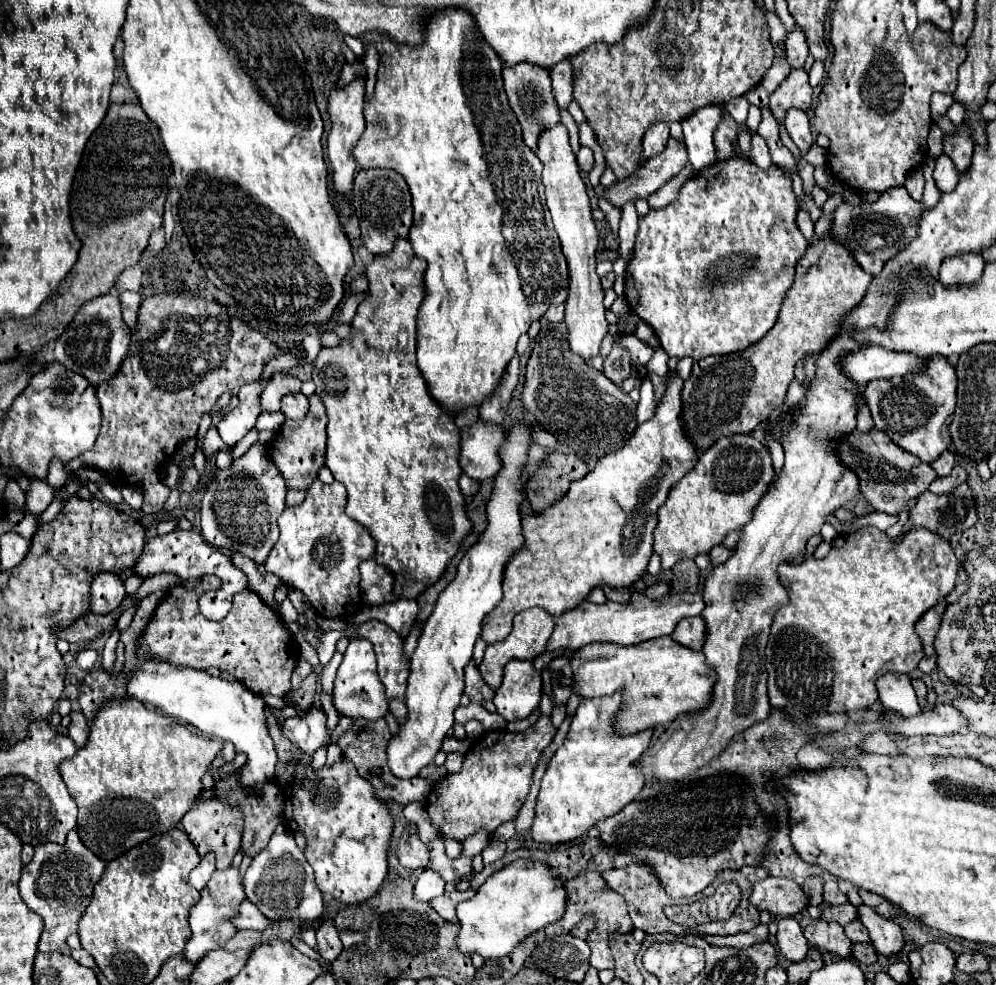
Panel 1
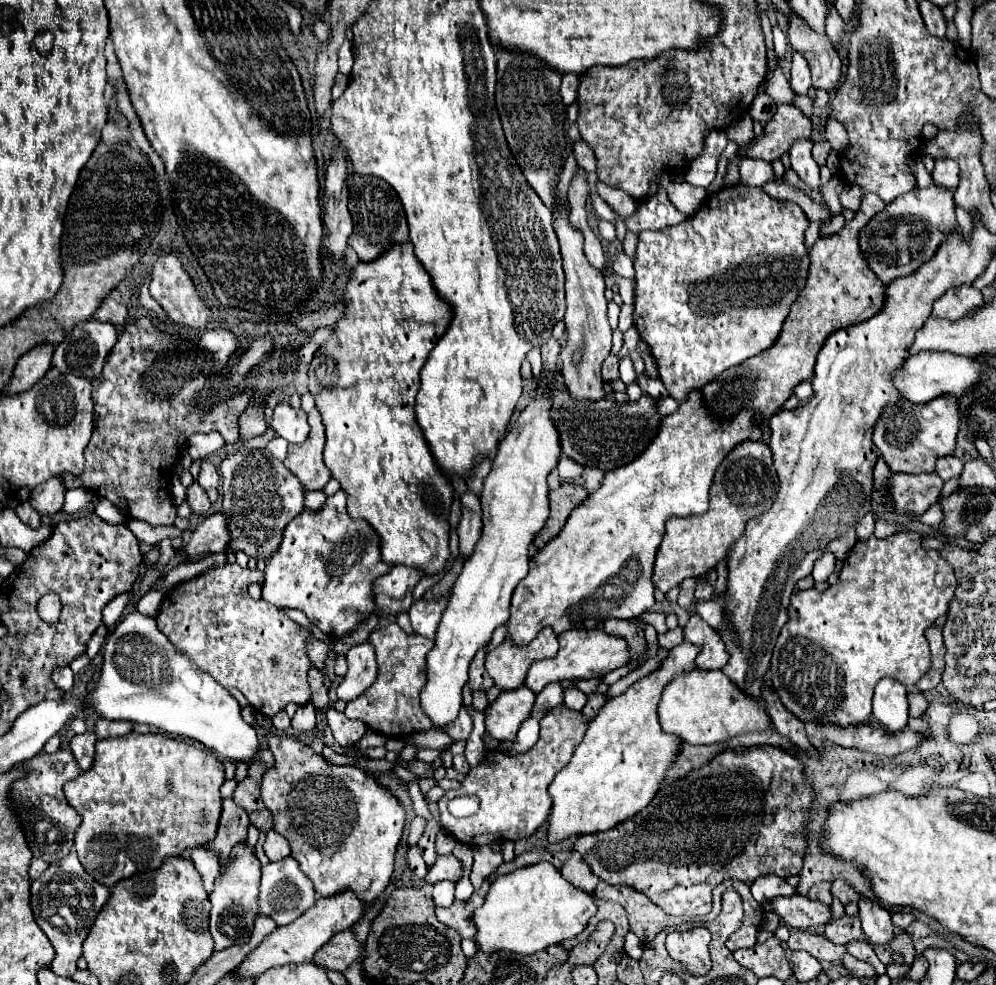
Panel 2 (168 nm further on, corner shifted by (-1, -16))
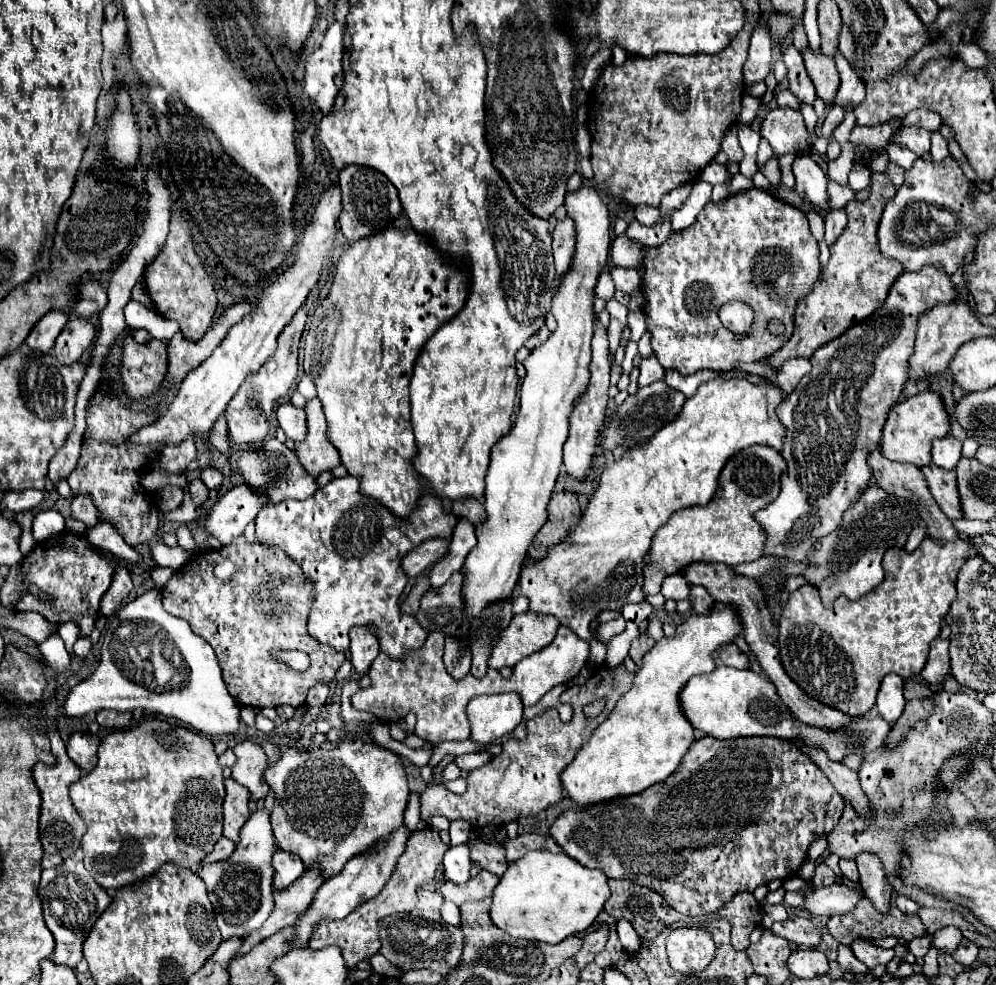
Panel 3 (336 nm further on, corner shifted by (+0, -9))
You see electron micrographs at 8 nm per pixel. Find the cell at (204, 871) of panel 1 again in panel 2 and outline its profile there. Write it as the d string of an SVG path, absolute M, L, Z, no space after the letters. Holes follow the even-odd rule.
M199 848L199 850L189 850L185 854L185 858L193 862L197 872L201 874L205 890L211 894L213 892L213 882L215 882L219 870L221 870L221 860L219 860L217 852L209 850L209 848Z

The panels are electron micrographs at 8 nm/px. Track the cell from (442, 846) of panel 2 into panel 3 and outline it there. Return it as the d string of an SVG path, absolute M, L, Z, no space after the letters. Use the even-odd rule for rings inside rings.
M426 827L422 831L414 831L412 837L408 839L406 851L400 855L400 859L396 863L396 869L394 869L392 877L388 879L384 889L376 895L376 899L368 901L366 905L360 905L346 919L322 921L314 929L314 935L312 935L310 943L308 943L308 947L310 949L324 949L324 947L330 947L330 945L340 947L344 963L348 965L348 969L352 969L360 961L370 959L372 955L376 955L378 949L380 949L380 941L378 941L380 919L384 919L388 915L394 915L394 913L404 913L404 911L412 911L414 909L414 905L418 901L418 897L416 897L418 885L422 885L424 881L434 877L434 871L442 863L442 857L444 857L446 851L448 851L448 845L442 843L442 839L438 835L438 829Z

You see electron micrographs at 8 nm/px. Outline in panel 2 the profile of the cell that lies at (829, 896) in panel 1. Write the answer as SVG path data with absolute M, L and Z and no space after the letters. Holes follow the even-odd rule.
M835 880L831 892L833 892L833 896L837 896L843 904L847 904L847 902L857 902L857 900L859 900L855 888L849 888L849 884L845 884L845 880Z

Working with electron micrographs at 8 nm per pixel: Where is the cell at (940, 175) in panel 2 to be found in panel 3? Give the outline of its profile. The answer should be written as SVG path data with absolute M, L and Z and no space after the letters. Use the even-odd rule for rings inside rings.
M938 131L932 133L932 149L930 149L930 155L932 155L932 161L944 161L946 157L950 157L948 141Z

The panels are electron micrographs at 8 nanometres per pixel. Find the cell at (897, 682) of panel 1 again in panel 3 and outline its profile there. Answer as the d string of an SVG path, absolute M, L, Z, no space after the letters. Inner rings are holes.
M888 673L880 685L878 691L878 699L876 699L876 709L880 713L882 719L886 719L888 723L898 721L898 717L904 711L906 699L902 695L902 677L898 677L896 673Z

